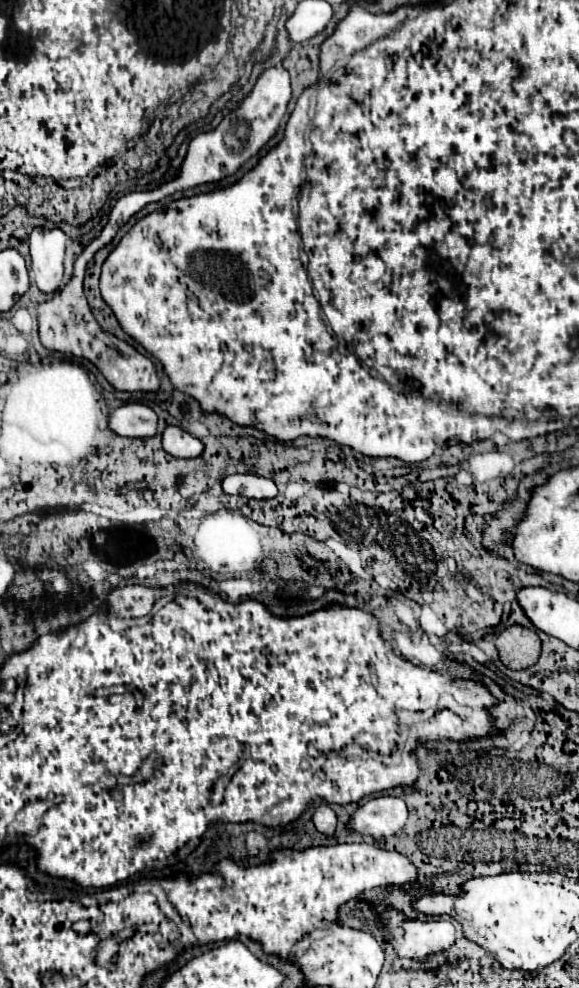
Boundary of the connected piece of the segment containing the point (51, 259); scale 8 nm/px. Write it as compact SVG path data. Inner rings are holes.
M36 226L30 232L30 256L36 284L42 292L54 292L62 282L62 262L68 236L60 228Z

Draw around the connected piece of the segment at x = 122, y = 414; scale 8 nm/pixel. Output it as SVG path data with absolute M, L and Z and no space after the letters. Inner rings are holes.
M124 404L116 408L110 418L108 426L112 432L124 438L148 438L156 434L156 414L144 404Z

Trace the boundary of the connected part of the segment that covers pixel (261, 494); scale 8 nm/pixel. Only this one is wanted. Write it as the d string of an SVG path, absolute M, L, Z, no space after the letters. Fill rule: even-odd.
M232 474L222 480L222 490L226 494L238 494L254 500L270 500L276 496L276 484L268 478L256 474Z

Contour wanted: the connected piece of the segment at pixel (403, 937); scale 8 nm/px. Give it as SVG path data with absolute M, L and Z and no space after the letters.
M390 910L386 916L388 942L394 944L400 958L426 960L428 954L454 944L454 926L448 920L406 920L400 912Z

